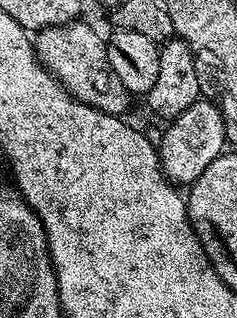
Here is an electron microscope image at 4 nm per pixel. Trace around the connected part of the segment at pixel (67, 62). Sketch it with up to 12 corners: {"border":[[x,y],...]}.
{"border":[[90,24],[34,35],[40,64],[73,95],[123,116],[130,96]]}

